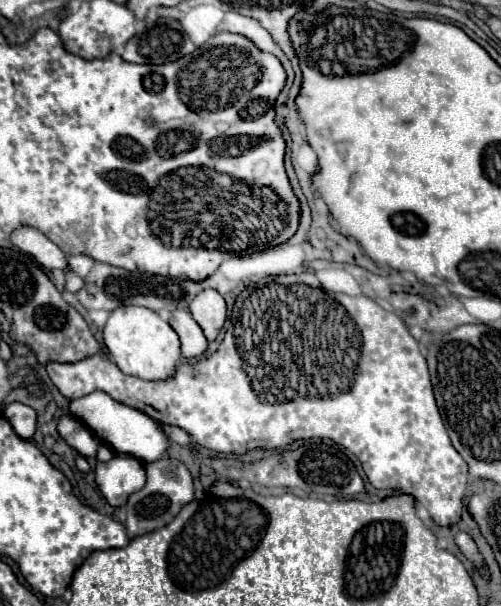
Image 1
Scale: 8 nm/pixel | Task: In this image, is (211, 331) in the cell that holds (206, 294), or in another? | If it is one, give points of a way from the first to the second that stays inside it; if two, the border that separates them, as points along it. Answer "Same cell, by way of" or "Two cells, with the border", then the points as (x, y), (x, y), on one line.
Same cell, by way of (209, 313)

